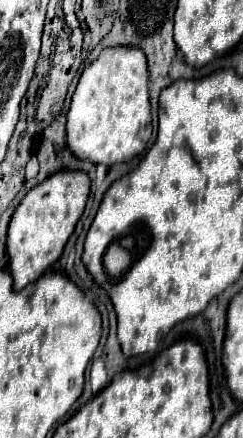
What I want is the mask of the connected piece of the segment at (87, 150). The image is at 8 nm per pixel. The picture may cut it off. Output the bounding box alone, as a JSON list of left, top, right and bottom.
[67,47,151,165]

